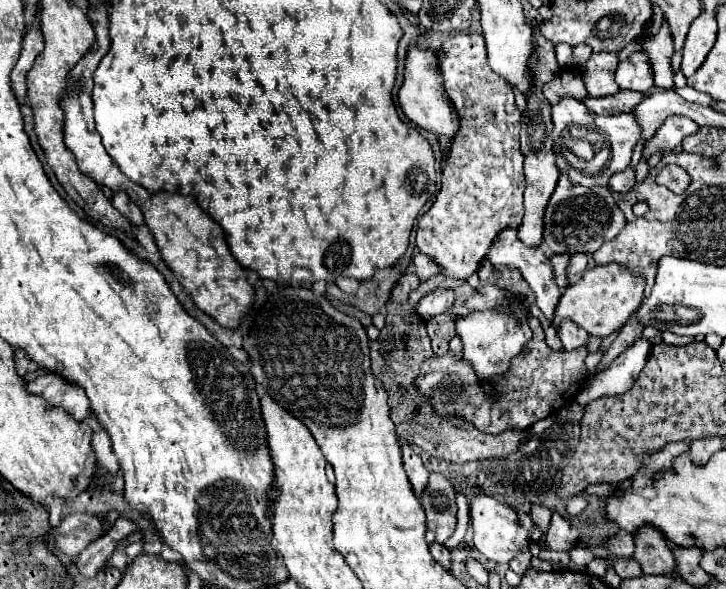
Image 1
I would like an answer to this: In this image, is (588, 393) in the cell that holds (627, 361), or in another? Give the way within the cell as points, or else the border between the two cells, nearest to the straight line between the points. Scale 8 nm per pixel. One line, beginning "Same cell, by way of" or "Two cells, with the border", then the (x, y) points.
Same cell, by way of (625, 369)

